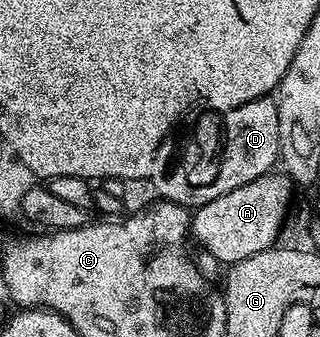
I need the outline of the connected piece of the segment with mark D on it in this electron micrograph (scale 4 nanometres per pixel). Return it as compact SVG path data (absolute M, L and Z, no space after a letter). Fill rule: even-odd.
M272 96L260 97L257 101L243 103L238 109L230 109L228 112L229 157L225 157L225 169L221 169L221 177L217 177L209 189L197 189L197 193L189 193L189 185L185 185L185 189L181 189L181 193L185 193L185 197L181 197L183 206L200 207L211 203L211 199L219 199L219 195L227 195L227 191L235 191L235 187L243 187L243 183L259 179L278 164L281 152L276 100Z

